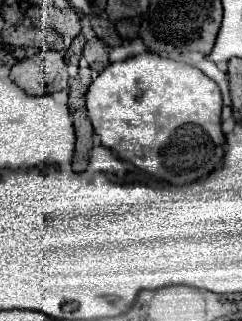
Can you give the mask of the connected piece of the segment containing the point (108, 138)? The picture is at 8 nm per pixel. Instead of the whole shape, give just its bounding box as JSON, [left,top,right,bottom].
[87,51,225,185]

